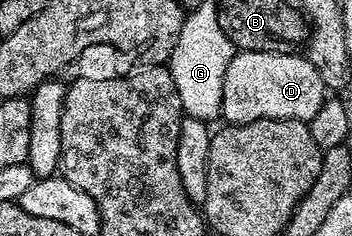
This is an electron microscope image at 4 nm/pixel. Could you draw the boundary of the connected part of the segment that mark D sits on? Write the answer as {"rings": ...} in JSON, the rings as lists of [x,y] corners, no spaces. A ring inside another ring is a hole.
{"rings":[[[263,51],[234,52],[231,63],[227,67],[227,75],[223,75],[223,99],[221,100],[222,118],[230,125],[242,125],[259,119],[291,119],[308,123],[327,100],[327,86],[321,72],[311,64],[308,56],[296,57],[296,52],[264,53]]]}

